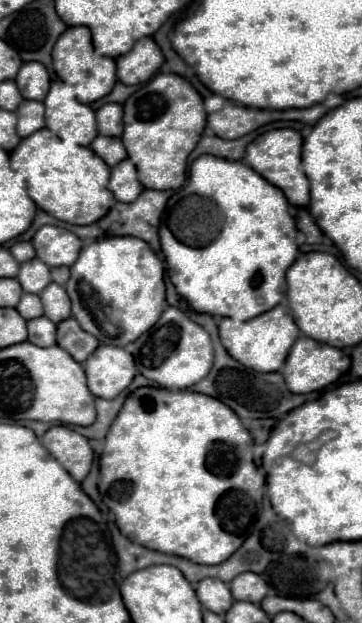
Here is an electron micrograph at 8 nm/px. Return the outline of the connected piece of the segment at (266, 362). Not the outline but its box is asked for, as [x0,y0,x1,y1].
[220,305,300,373]

